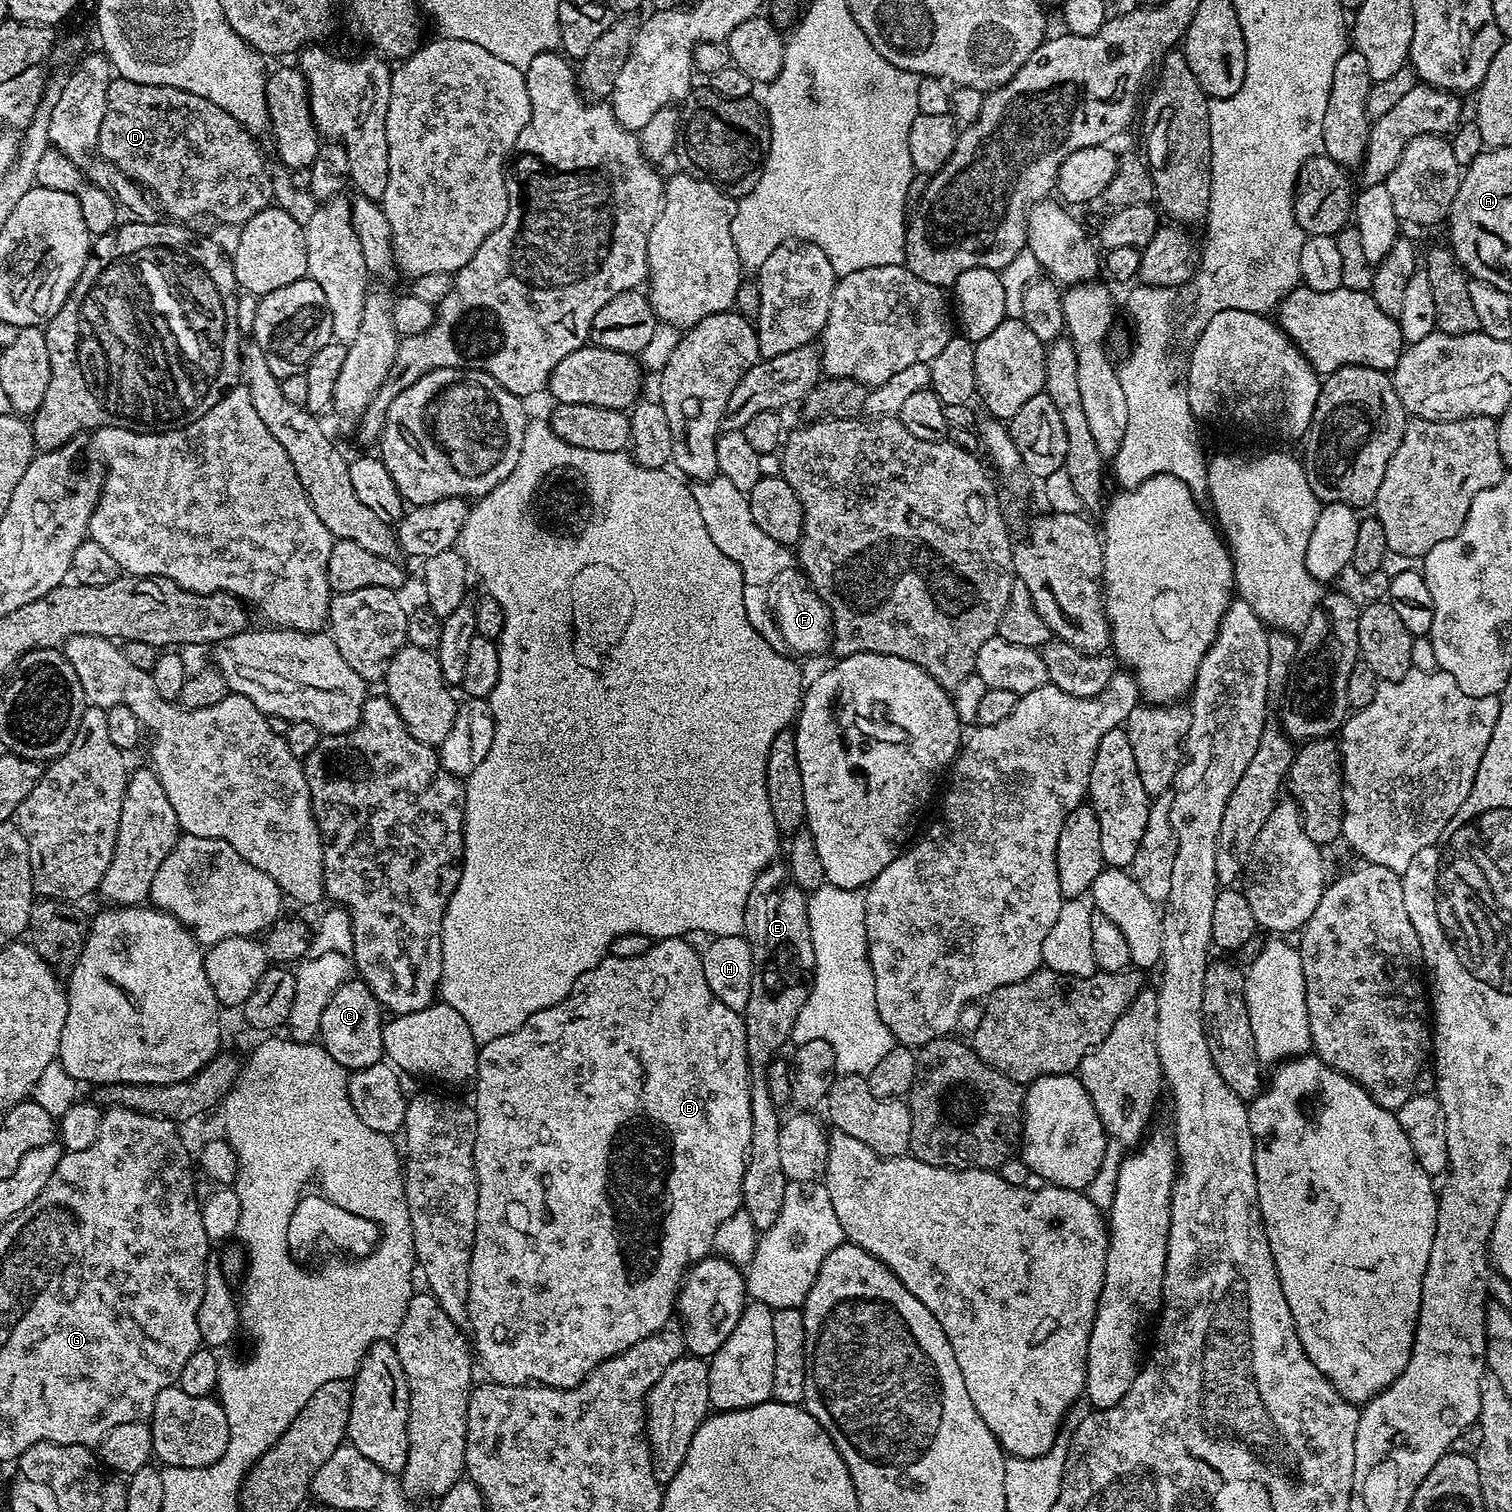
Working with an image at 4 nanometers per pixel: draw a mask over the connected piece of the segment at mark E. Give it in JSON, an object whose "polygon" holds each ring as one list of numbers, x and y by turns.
{"polygon":[[780,862,769,863,767,868,764,868,758,873,756,879,752,882,752,887,747,889,746,899,743,901,742,907,744,910,744,931,743,935,747,937,750,950,753,956,753,984,750,990,750,1000,746,1003,742,1013,744,1017,744,1029,746,1030,746,1050,748,1051,748,1070,752,1085,750,1086,750,1146,748,1147,748,1165,744,1171,744,1178,742,1184,742,1192,744,1203,742,1205,743,1211,748,1212,753,1224,758,1230,765,1230,766,1228,774,1225,774,1220,778,1218,778,1212,782,1207,782,1200,785,1197,786,1186,789,1182,787,1177,784,1176,781,1165,781,1154,778,1150,779,1132,782,1123,782,1116,779,1116,778,1105,774,1102,774,1098,770,1098,770,1086,768,1085,768,1067,772,1061,777,1059,780,1047,784,1043,789,1043,792,1031,794,1030,794,1022,798,1018,798,1014,802,1010,802,1006,806,1002,809,992,812,991,812,975,816,972,816,959,814,958,814,938,810,934,810,922,812,917,810,915,810,900,806,895,803,888,798,886,798,882,794,882,794,878,790,874,787,863]]}

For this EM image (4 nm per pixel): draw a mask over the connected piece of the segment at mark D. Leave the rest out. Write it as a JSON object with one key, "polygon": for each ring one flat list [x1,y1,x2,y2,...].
{"polygon":[[113,79,109,86,108,101,106,102,105,117,102,119,101,134,98,152,105,161,112,163,138,184,147,190,154,197,155,203,165,212,168,211,173,221,192,222,195,216,213,216,216,220,221,220,224,224,236,224,243,226,250,218,261,212,263,208,269,207,273,199,272,184,273,177,268,176,264,169,264,156,260,153,260,148,256,145,257,137,243,128,222,106,214,106,206,98,198,98,198,94,186,94,186,90,174,90,174,86,150,86,142,82,130,82,129,80]]}

